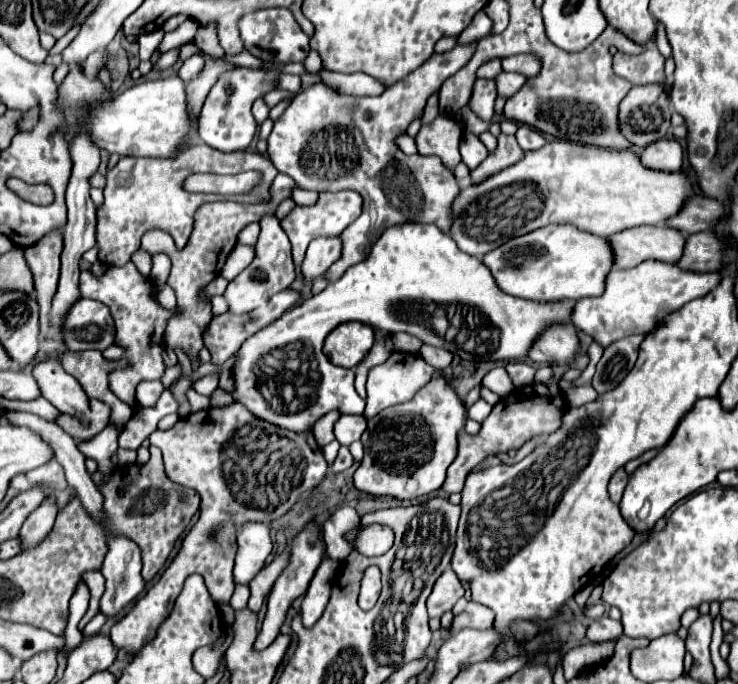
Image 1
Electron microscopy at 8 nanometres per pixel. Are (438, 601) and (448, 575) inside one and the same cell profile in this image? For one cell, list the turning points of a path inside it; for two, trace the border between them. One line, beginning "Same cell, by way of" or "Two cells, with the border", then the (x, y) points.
Same cell, by way of (440, 588)

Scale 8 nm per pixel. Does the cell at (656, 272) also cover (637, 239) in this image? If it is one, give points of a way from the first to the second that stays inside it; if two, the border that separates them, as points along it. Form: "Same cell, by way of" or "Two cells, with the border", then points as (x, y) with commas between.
Two cells, with the border (613, 268), (632, 269), (632, 267), (640, 265), (642, 261), (647, 260), (656, 260), (664, 263), (675, 264)

